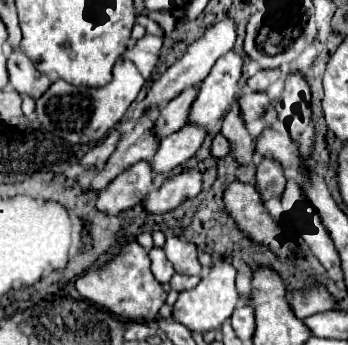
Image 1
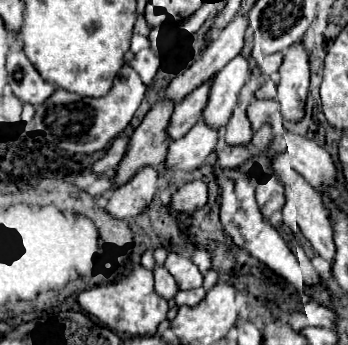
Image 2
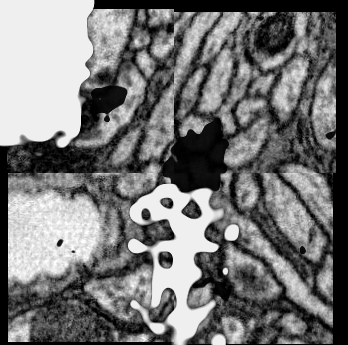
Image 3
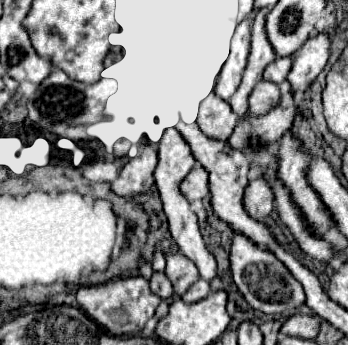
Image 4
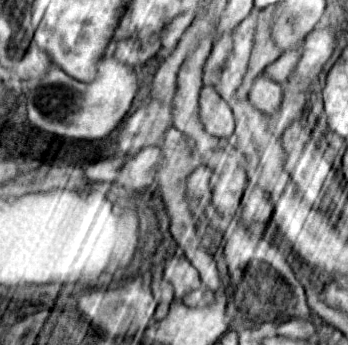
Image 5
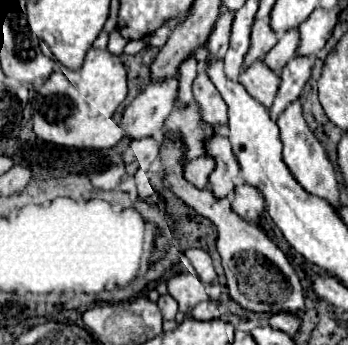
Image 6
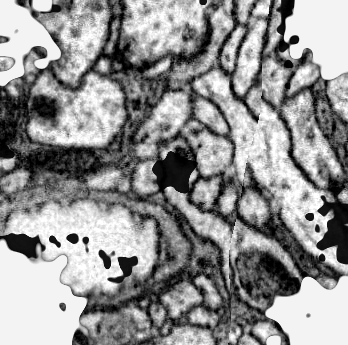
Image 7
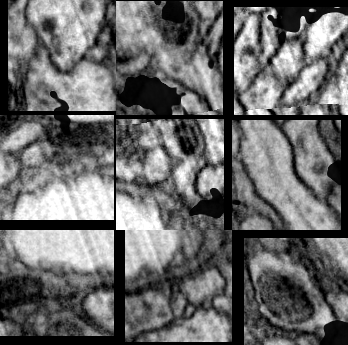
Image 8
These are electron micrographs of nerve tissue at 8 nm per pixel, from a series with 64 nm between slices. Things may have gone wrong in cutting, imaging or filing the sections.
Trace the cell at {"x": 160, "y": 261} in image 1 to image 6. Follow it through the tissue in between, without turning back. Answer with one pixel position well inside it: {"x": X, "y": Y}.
{"x": 169, "y": 306}

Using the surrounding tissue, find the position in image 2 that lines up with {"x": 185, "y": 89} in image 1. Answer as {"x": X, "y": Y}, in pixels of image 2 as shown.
{"x": 187, "y": 100}

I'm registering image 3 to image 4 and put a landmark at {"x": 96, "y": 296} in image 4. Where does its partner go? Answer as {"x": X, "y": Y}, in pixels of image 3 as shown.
{"x": 103, "y": 292}

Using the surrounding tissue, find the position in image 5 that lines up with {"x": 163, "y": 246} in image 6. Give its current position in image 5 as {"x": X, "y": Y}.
{"x": 157, "y": 236}

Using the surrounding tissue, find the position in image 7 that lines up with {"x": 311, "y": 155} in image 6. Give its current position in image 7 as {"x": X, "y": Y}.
{"x": 319, "y": 153}

